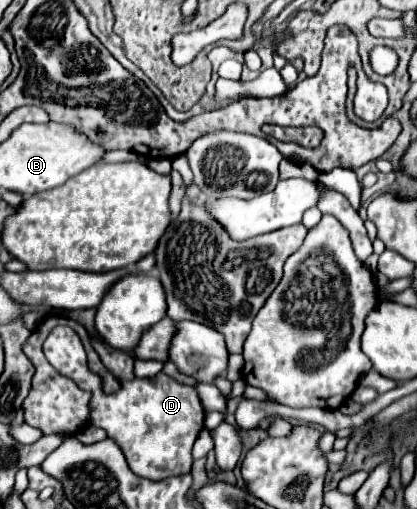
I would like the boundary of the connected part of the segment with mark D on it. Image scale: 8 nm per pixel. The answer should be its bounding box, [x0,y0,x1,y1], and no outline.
[90,373,204,481]

